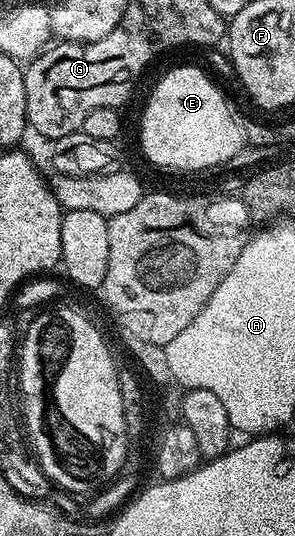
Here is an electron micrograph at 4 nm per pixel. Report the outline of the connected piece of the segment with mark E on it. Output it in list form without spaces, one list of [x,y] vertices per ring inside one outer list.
[[[172,67],[152,87],[144,116],[140,119],[140,147],[147,161],[165,163],[177,173],[219,168],[245,147],[241,120],[232,116],[228,99],[216,88],[216,83],[200,67]]]

